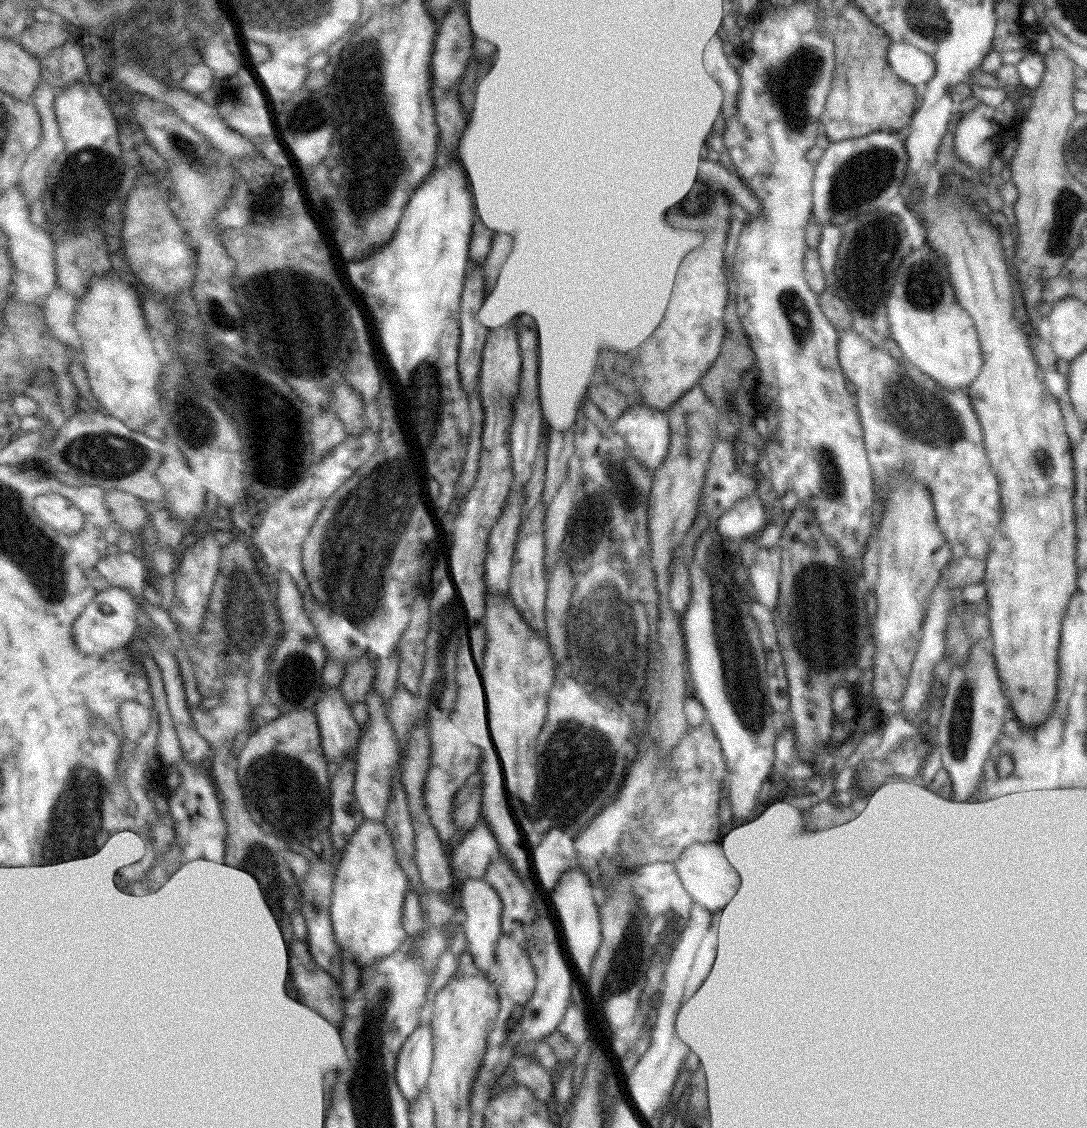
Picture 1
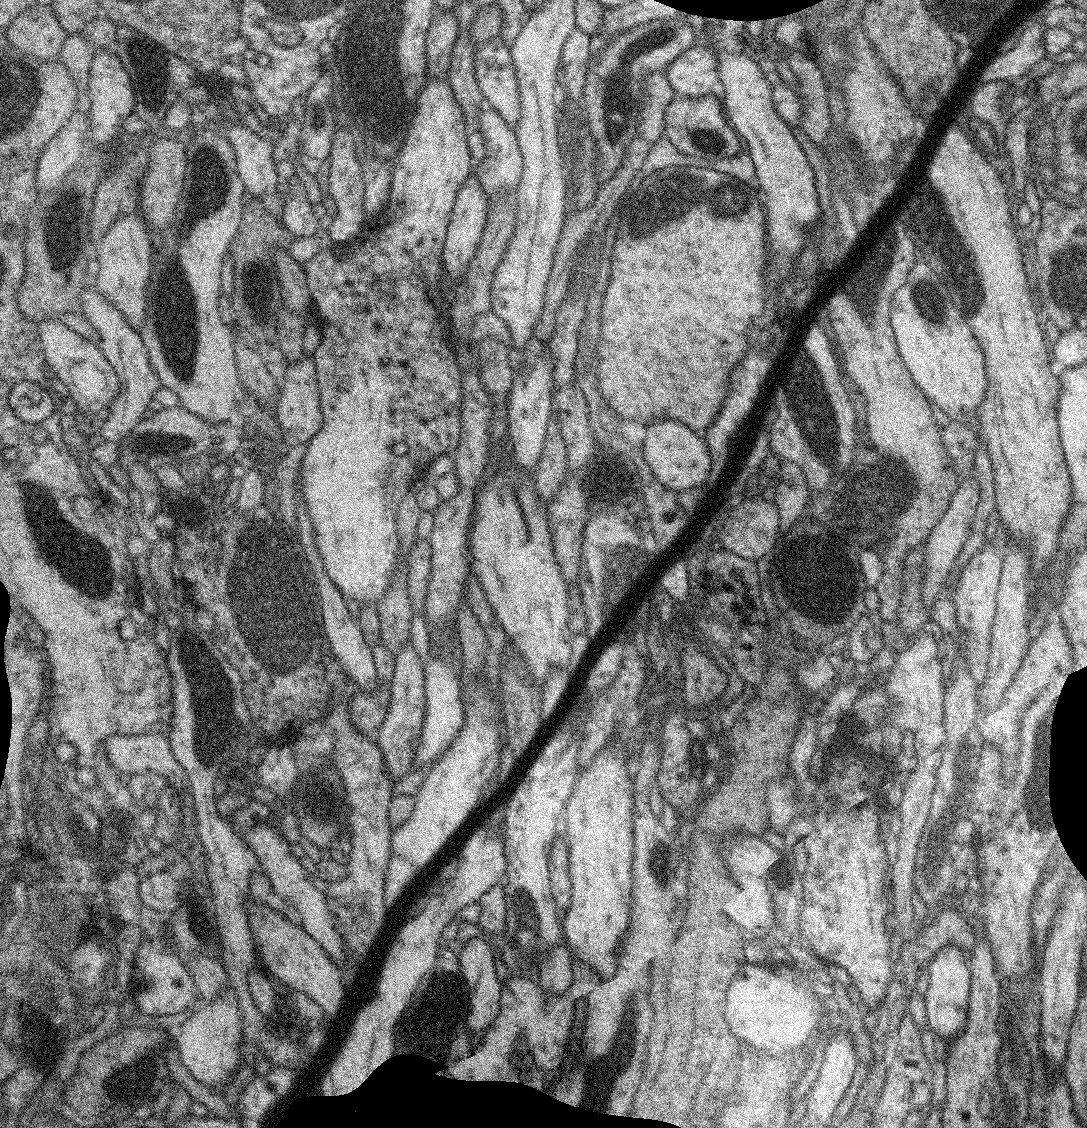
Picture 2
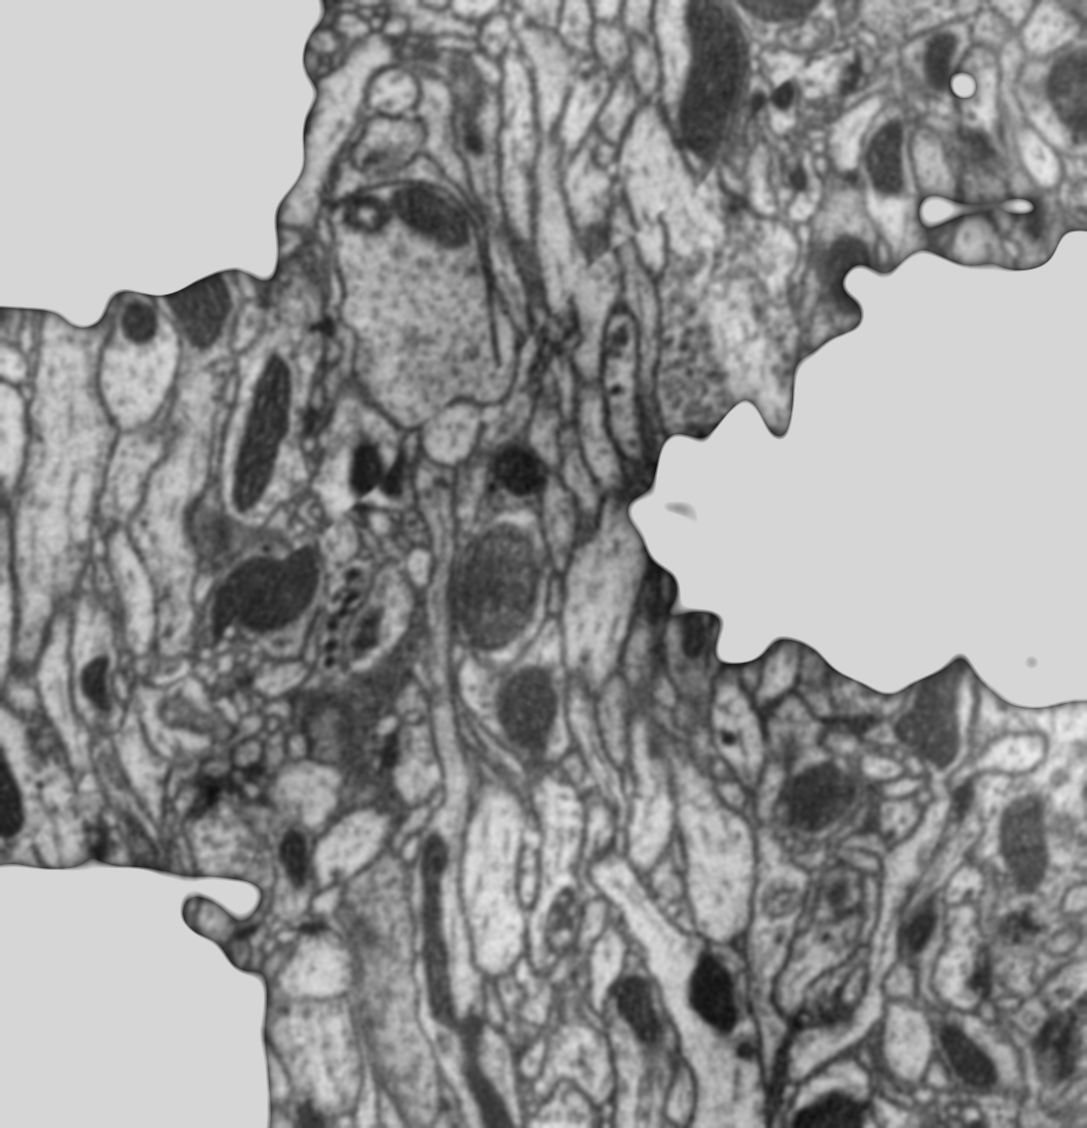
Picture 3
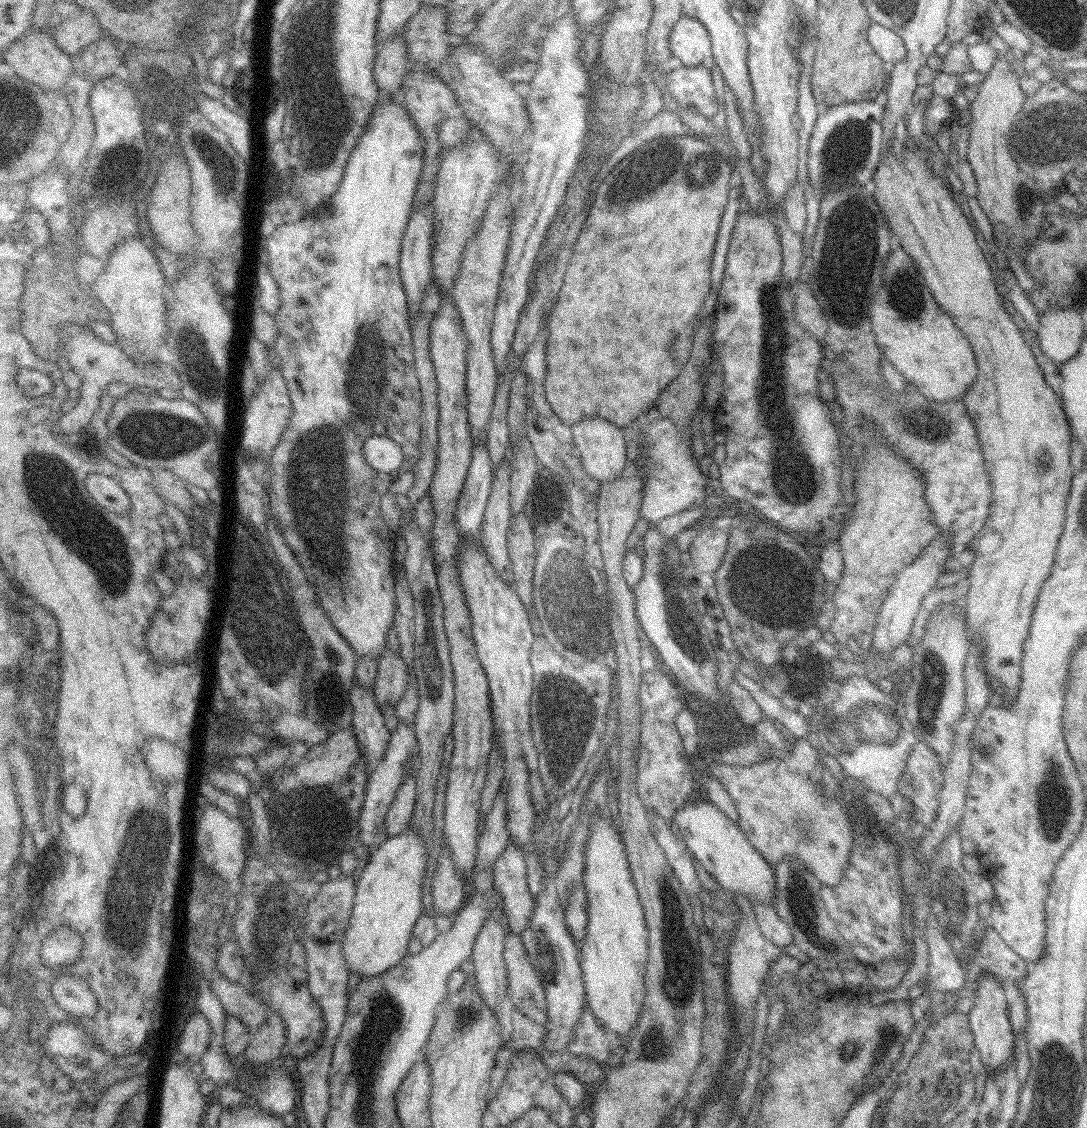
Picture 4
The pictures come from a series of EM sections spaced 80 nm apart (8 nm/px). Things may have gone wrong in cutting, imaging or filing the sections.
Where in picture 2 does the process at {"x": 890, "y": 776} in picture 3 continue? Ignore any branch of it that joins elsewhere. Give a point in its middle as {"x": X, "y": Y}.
{"x": 277, "y": 772}

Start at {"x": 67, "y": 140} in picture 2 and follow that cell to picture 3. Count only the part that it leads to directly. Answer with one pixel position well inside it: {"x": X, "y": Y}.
{"x": 1042, "y": 161}

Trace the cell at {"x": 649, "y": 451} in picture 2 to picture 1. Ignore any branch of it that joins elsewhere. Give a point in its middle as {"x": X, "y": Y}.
{"x": 650, "y": 436}

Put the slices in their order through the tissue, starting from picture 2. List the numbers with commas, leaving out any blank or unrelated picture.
2, 3, 4, 1

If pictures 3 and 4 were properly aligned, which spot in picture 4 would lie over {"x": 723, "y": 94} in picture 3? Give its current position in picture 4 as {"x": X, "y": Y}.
{"x": 306, "y": 84}

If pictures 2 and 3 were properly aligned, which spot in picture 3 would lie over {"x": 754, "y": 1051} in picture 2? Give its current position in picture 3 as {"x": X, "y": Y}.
{"x": 323, "y": 1008}

